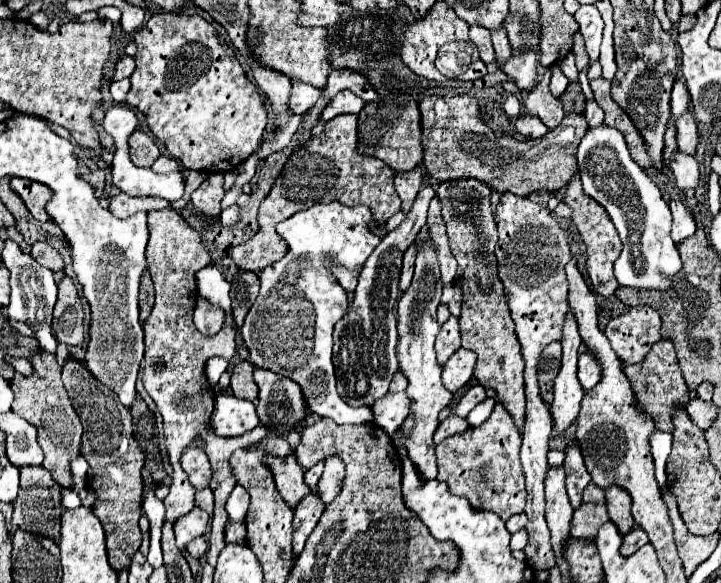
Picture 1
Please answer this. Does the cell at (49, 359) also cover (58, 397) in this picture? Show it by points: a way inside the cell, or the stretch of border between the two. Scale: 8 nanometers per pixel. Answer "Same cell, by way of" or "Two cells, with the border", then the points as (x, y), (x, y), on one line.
Same cell, by way of (56, 380)

